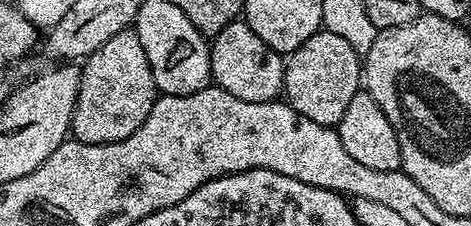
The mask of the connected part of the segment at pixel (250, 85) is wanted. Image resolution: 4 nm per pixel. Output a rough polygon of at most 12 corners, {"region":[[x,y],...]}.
{"region":[[243,19],[210,41],[212,81],[246,99],[275,101],[285,58]]}

